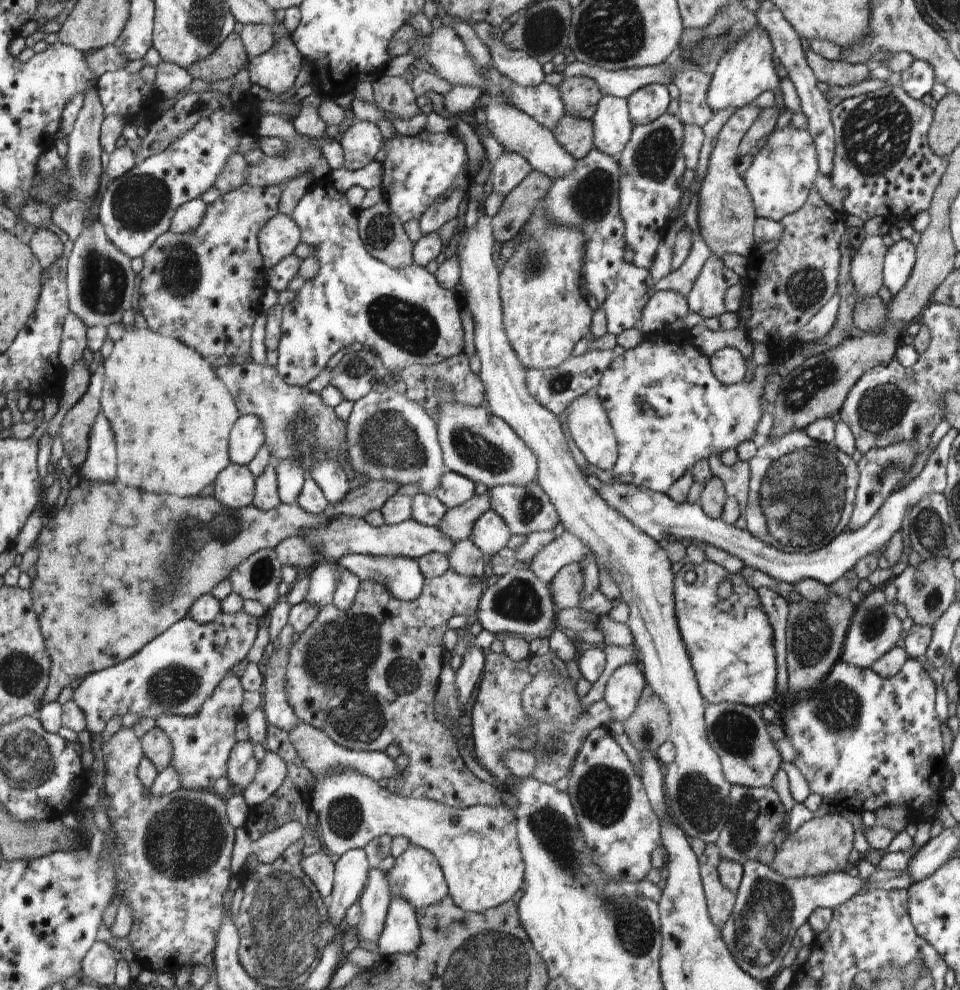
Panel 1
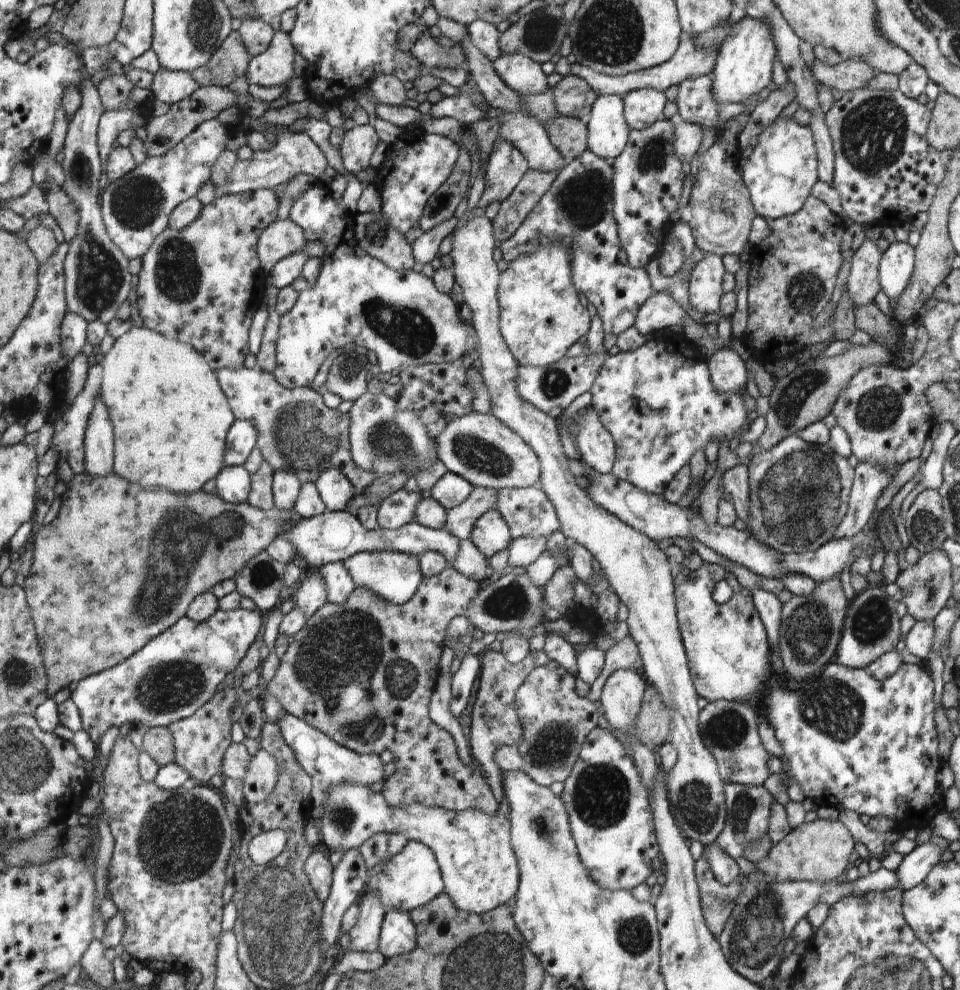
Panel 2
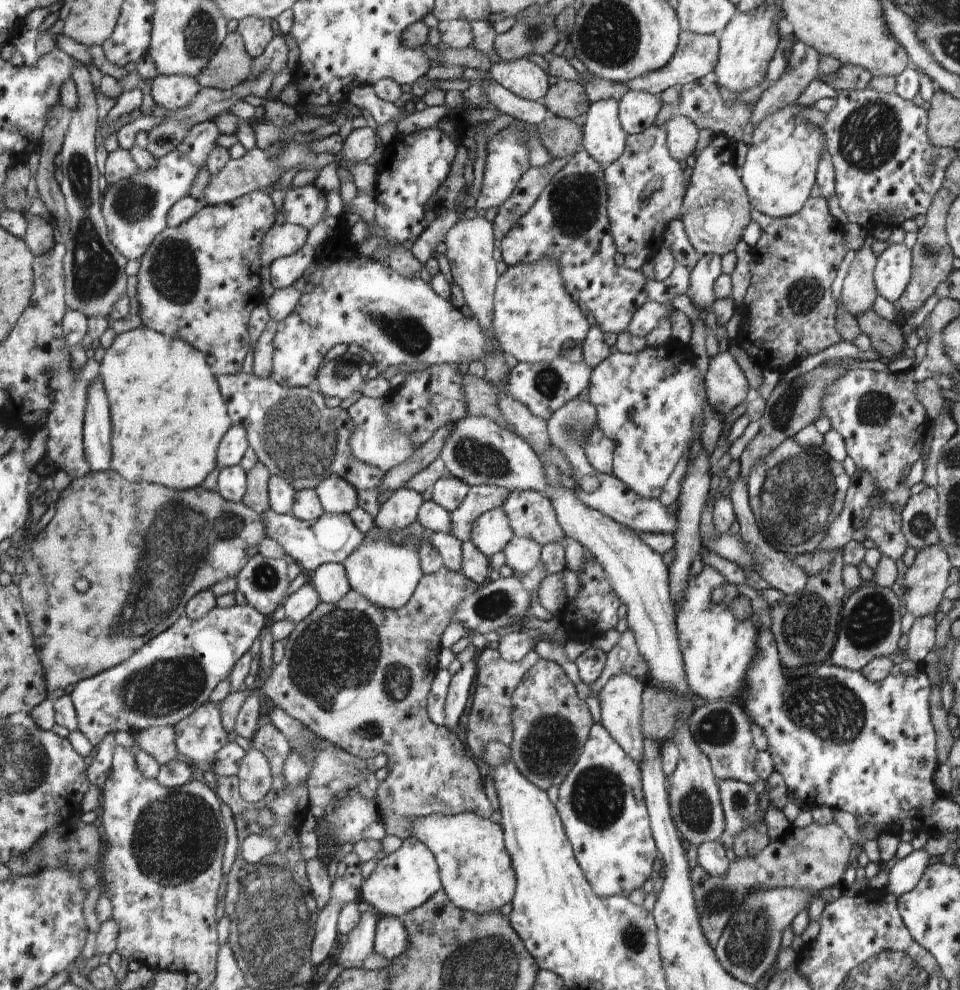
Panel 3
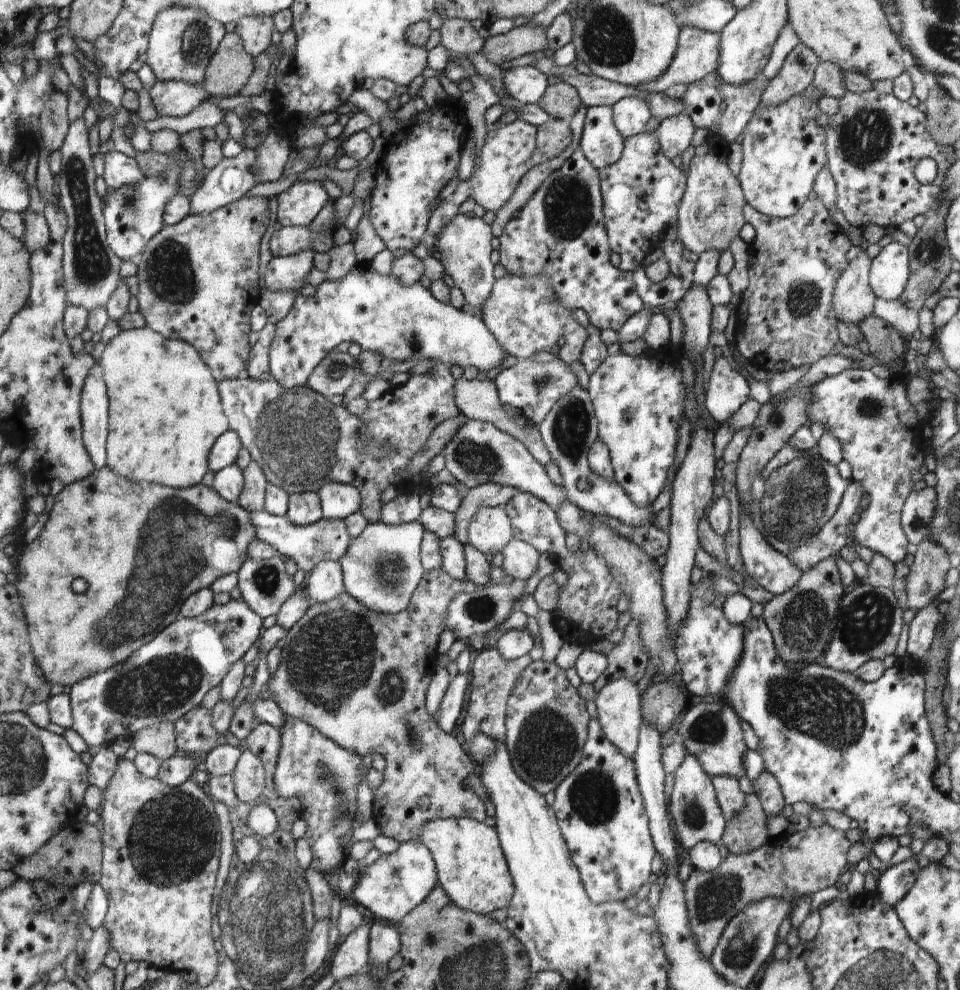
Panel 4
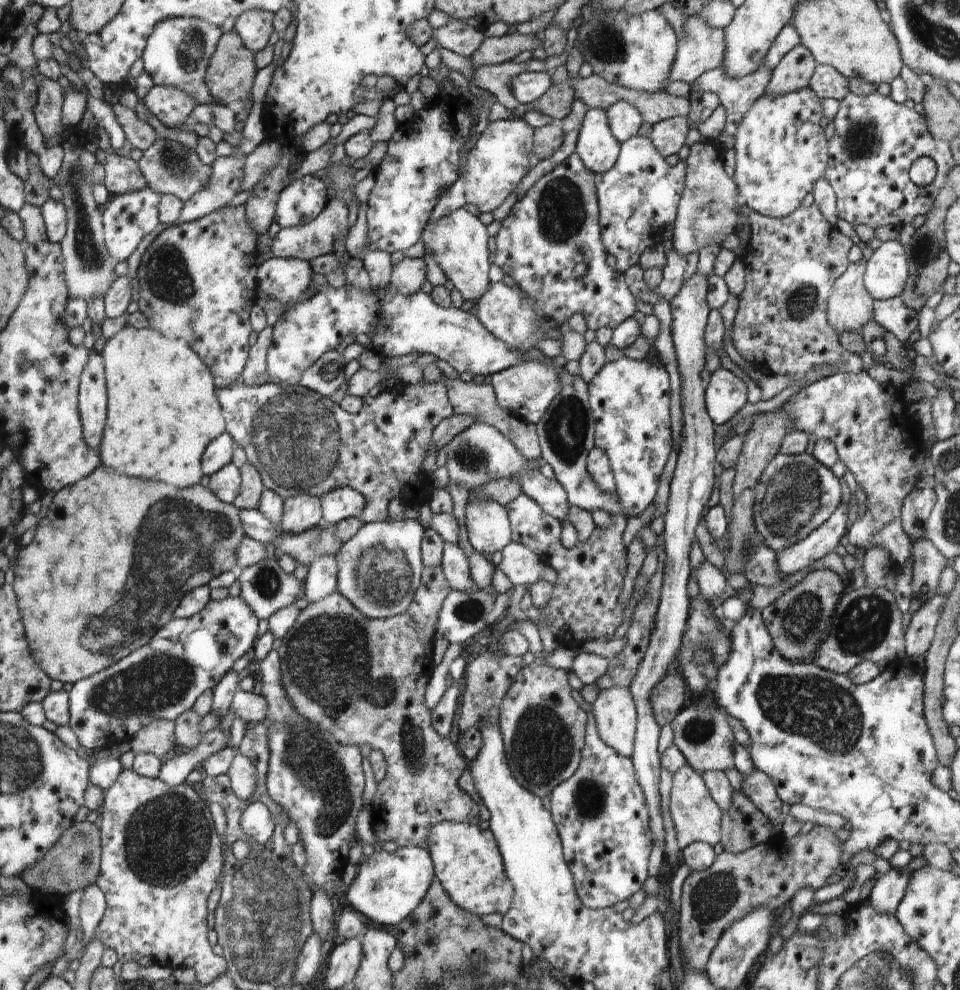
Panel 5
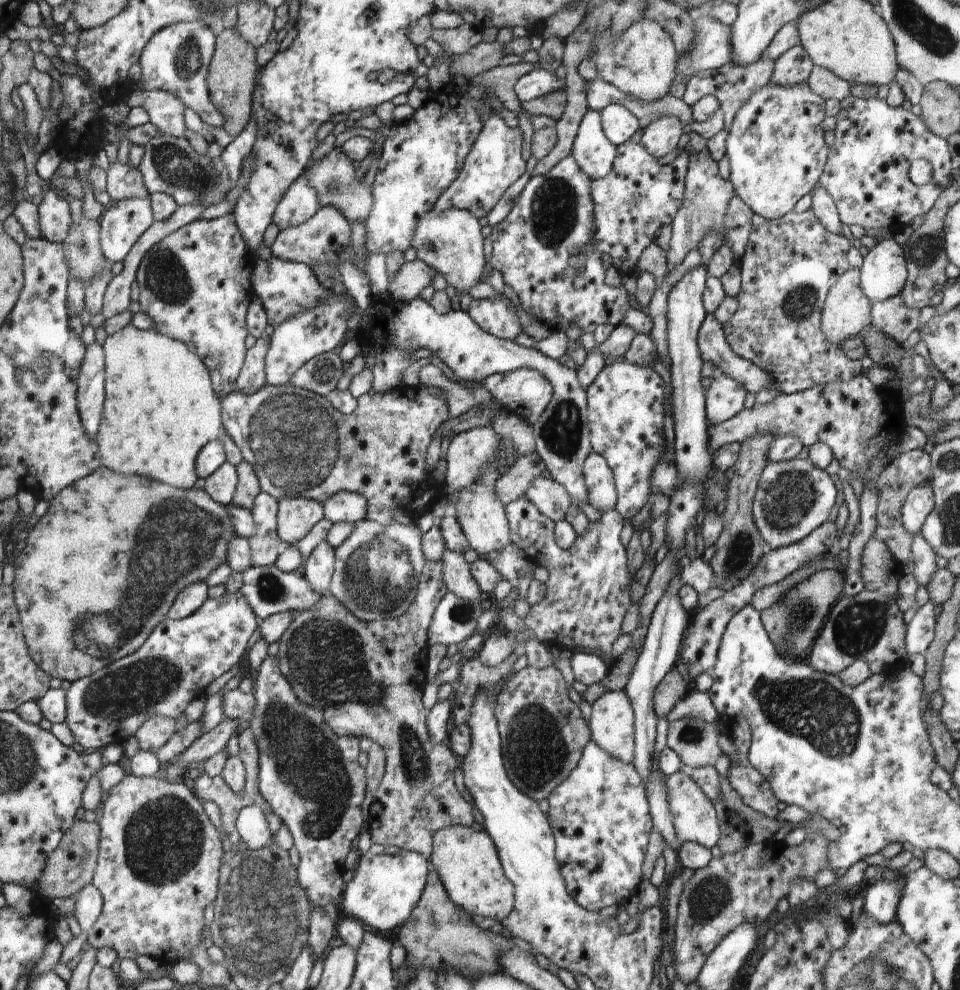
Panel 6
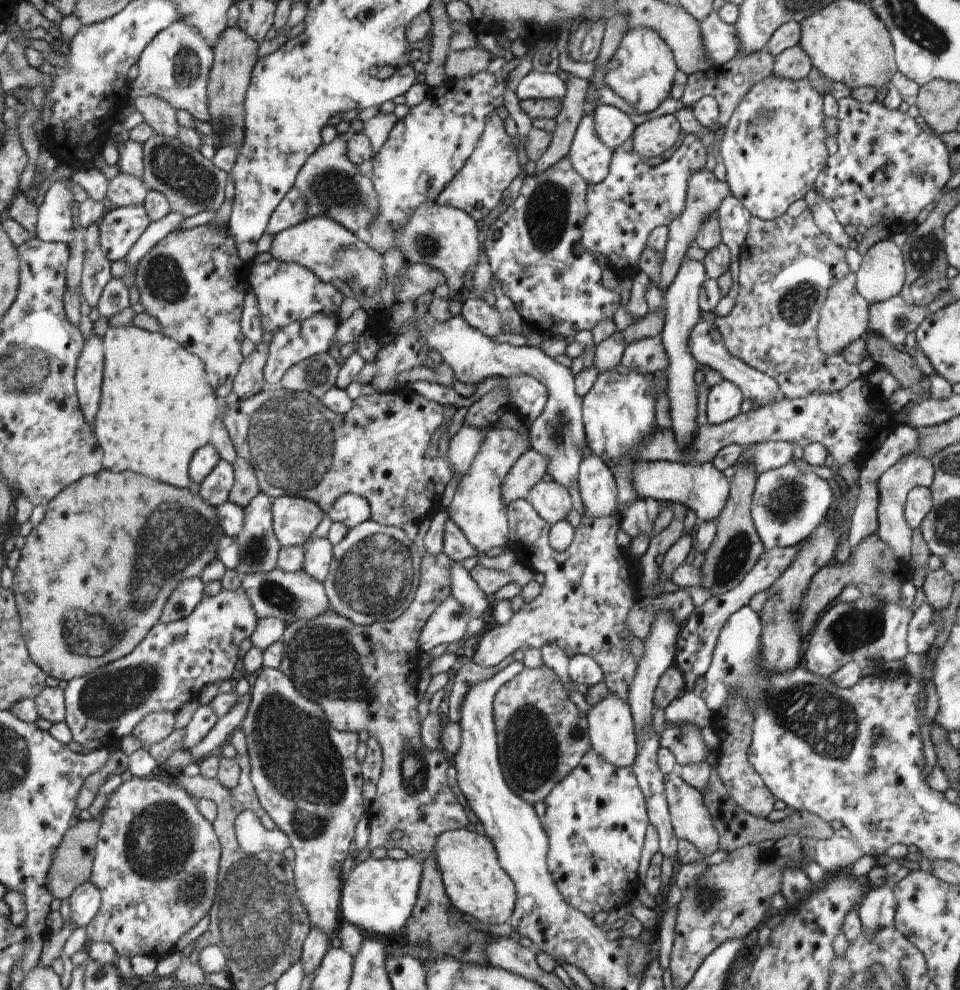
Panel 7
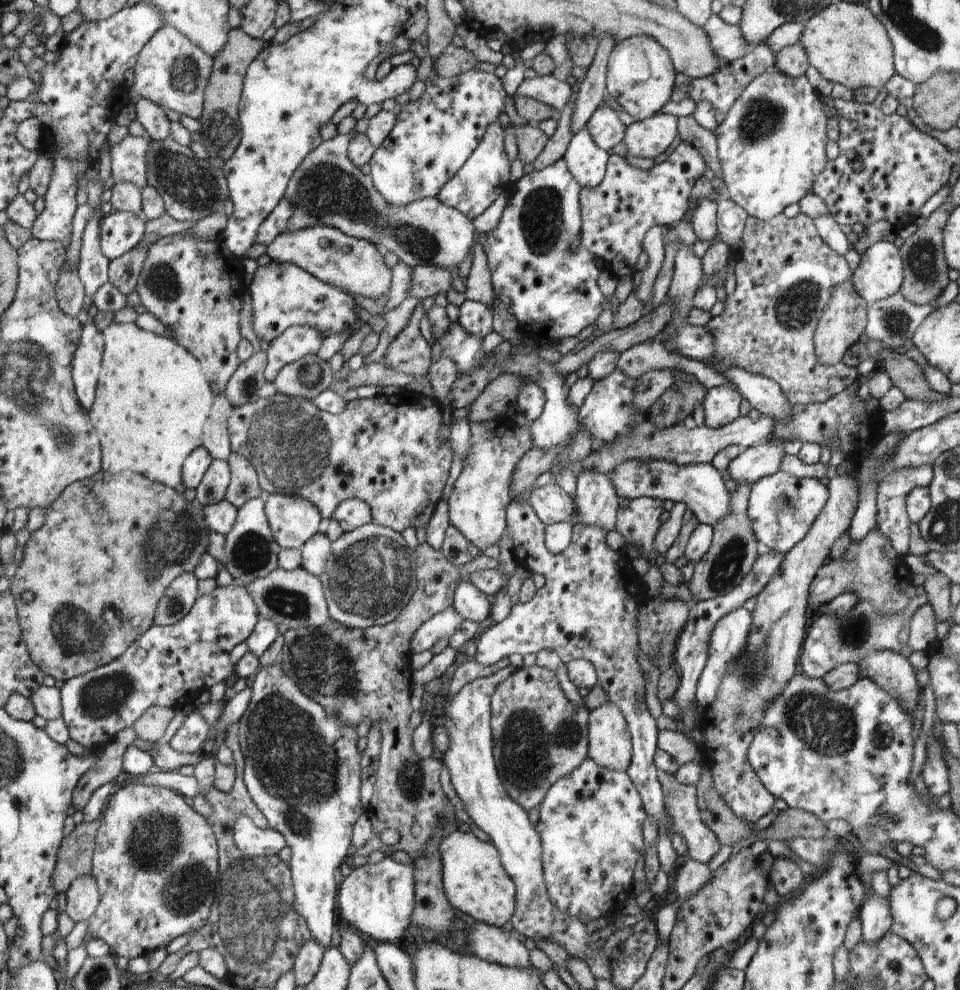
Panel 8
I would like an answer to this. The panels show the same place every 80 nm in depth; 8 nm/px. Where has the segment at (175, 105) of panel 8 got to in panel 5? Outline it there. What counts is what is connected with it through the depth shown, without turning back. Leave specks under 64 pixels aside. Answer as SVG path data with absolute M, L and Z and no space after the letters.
M194 17L166 19L156 26L142 57L144 70L150 74L155 85L176 87L189 94L196 104L206 104L212 110L212 123L225 133L236 130L234 112L227 105L214 100L210 88L206 88L207 82L204 82L210 54L215 54L216 42L221 37L218 27L220 26L210 26L207 21Z

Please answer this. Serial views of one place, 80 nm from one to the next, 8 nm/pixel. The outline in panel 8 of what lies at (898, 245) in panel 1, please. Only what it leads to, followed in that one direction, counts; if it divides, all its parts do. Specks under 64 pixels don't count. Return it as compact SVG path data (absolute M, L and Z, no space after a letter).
M888 241L872 244L861 255L851 279L853 288L866 304L892 296L900 290L903 281L899 248Z

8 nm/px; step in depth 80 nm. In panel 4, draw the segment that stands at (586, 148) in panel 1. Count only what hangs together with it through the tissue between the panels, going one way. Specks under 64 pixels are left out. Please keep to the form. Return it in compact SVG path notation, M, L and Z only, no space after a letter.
M548 117L548 120L537 126L535 148L542 152L544 160L558 156L572 144L571 126L567 121Z

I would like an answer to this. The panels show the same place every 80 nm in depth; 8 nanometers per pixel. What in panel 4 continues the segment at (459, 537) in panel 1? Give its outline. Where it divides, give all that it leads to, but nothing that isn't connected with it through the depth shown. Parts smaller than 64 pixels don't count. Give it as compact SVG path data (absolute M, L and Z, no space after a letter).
M486 483L471 488L466 498L461 502L461 507L455 512L455 536L466 538L467 528L472 516L482 507L503 507L510 502L518 492L517 488L499 485L498 483Z

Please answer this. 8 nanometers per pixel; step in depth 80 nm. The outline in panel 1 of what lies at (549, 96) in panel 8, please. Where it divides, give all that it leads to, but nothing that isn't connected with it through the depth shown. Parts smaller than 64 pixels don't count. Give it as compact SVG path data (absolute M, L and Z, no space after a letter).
M501 34L489 49L493 68L507 76L521 87L537 87L544 82L542 65L524 51L508 48L501 40Z

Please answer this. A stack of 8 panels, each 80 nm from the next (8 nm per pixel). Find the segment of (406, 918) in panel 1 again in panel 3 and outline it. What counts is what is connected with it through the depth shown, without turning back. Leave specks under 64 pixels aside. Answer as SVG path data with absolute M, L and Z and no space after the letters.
M387 916L380 919L375 930L375 953L392 960L403 954L410 941L407 940L404 918Z

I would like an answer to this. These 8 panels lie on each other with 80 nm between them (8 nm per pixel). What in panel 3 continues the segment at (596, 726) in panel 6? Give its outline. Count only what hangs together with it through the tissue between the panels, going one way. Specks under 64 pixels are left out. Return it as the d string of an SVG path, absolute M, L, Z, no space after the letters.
M622 673L608 680L597 696L601 708L600 724L604 725L604 728L611 733L611 736L627 753L627 756L638 762L638 764L643 761L644 736L642 734L641 720L644 690L646 690L646 686L638 681L636 677Z

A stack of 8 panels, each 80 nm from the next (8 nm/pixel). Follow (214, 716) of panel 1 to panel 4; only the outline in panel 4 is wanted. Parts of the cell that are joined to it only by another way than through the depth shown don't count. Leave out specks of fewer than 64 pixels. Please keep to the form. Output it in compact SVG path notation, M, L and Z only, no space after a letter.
M202 705L175 722L175 743L181 754L201 760L218 746L220 735L214 730L211 712Z

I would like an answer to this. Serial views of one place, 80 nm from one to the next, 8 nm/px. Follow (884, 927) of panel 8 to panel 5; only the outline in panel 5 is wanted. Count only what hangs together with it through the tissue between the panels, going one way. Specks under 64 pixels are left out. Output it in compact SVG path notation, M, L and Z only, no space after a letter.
M908 865L898 869L890 869L883 875L877 875L873 880L873 887L868 898L868 904L883 915L892 916L900 904L912 870Z

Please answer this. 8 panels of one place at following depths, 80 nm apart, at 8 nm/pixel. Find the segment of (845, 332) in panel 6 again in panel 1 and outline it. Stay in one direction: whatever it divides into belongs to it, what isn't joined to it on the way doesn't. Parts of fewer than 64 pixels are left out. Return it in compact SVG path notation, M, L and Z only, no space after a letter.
M865 236L852 257L850 274L858 297L879 294L883 285L883 262L887 247L881 236Z

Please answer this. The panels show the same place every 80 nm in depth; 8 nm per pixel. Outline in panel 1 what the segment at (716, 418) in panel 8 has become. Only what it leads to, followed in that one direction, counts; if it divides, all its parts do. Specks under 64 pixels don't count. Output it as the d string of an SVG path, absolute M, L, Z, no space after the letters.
M724 347L710 358L712 372L722 384L735 385L746 376L746 360L735 348Z

